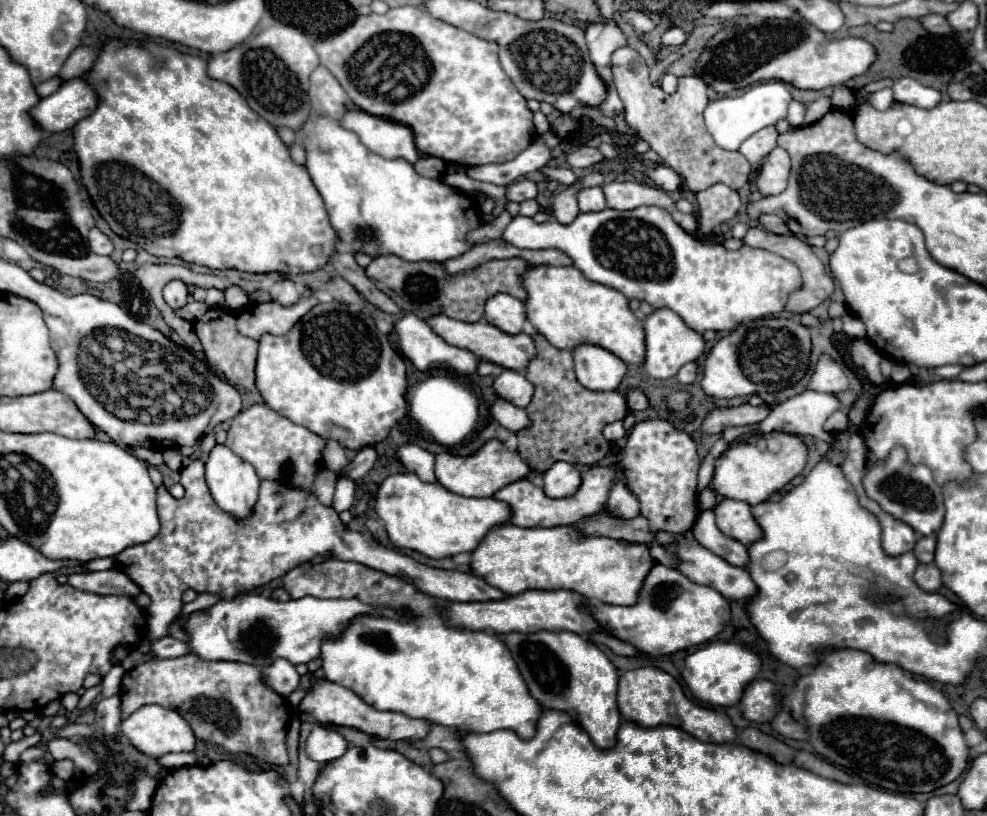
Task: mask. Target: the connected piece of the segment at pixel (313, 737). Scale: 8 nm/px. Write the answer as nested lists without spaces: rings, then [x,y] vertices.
[[[317,725],[307,739],[307,755],[321,765],[327,765],[343,757],[347,749],[349,749],[349,743],[345,741],[345,737],[329,727]]]

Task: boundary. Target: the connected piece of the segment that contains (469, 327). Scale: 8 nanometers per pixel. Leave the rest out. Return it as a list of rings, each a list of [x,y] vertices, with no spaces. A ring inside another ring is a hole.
[[[435,315],[435,317],[427,317],[425,319],[427,325],[441,337],[445,339],[445,343],[455,345],[455,347],[463,347],[473,351],[477,357],[481,357],[483,361],[491,361],[503,369],[511,369],[511,371],[519,371],[523,373],[523,369],[527,367],[527,363],[535,357],[535,345],[533,339],[525,333],[519,335],[507,335],[501,329],[497,329],[495,325],[487,323],[487,321],[477,321],[477,323],[465,323],[465,321],[455,321],[447,315]]]

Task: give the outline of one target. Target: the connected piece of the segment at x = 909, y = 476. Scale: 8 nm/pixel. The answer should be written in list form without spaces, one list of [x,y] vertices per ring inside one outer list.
[[[897,447],[891,451],[887,461],[875,465],[863,475],[863,487],[867,497],[877,501],[887,513],[895,519],[905,521],[921,535],[933,535],[943,525],[943,493],[941,487],[933,481],[931,471],[925,465],[909,465],[905,449]]]

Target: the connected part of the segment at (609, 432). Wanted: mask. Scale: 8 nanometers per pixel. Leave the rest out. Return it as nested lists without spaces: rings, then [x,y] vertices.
[[[617,421],[617,423],[607,425],[607,427],[603,429],[603,435],[605,435],[605,439],[607,439],[607,441],[617,441],[617,439],[621,439],[621,437],[625,435],[623,423],[621,423],[621,421]]]

